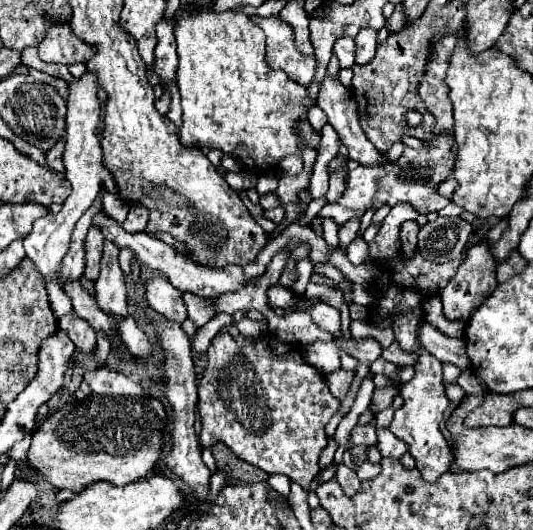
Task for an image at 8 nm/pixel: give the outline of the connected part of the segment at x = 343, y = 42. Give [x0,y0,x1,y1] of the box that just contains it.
[334,37,356,67]

